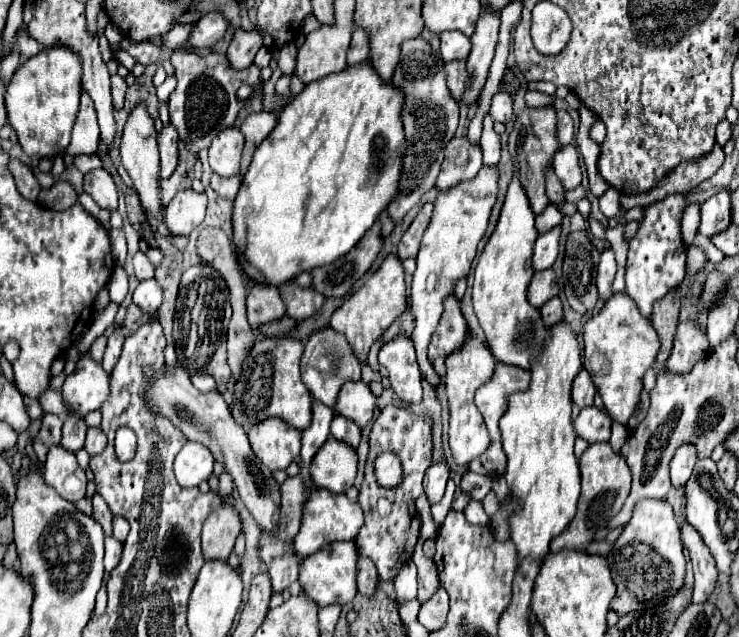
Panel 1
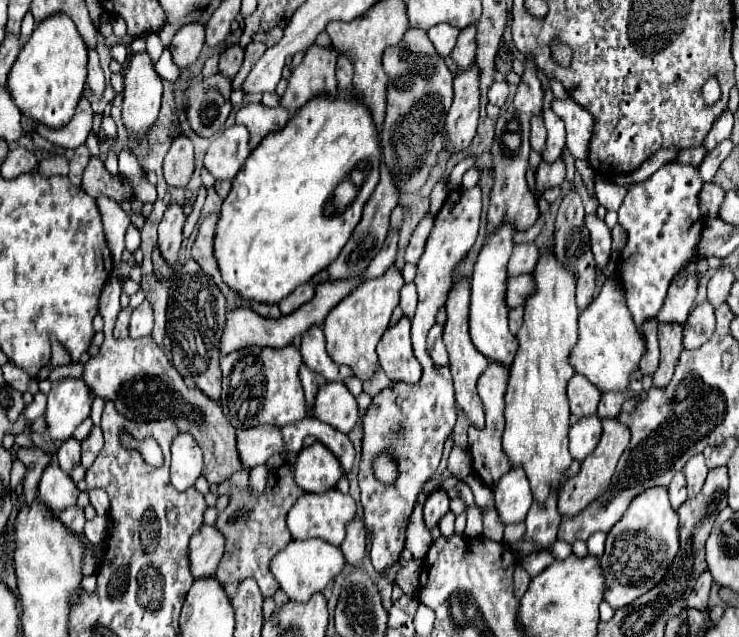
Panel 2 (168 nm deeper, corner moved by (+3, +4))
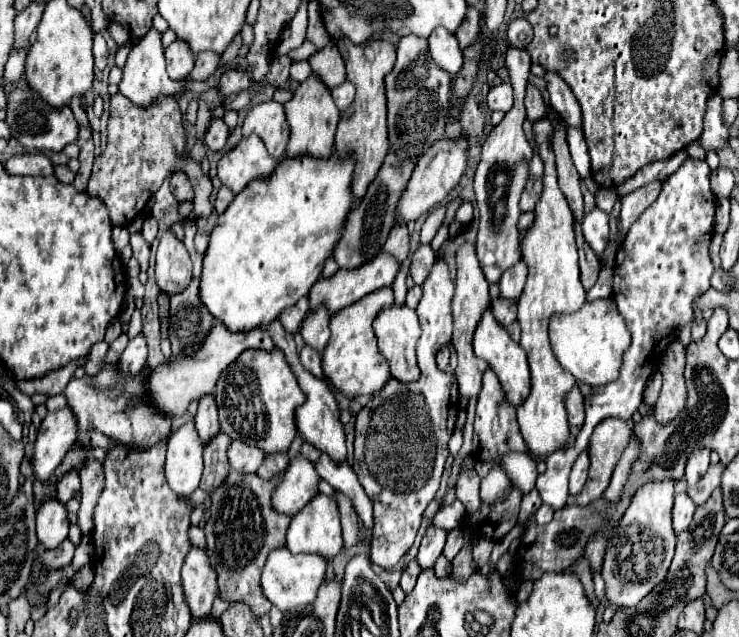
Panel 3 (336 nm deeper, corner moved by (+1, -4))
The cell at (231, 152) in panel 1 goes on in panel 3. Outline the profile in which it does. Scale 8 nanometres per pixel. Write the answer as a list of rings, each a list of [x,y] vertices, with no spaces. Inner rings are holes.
[[[252,135],[218,161],[218,177],[232,193],[240,193],[250,181],[270,177],[276,165],[278,161],[268,155],[260,137]]]

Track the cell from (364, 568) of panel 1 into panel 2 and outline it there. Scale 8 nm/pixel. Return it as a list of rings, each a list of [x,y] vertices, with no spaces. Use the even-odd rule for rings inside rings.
[[[354,519],[348,525],[348,535],[342,541],[342,545],[340,545],[346,561],[350,565],[354,565],[354,567],[360,567],[362,559],[366,555],[366,537],[364,537],[364,531],[366,531],[364,523],[360,519]]]

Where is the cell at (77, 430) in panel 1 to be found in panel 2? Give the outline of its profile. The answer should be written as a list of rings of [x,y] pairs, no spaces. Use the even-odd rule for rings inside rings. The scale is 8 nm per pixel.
[[[74,437],[66,439],[56,453],[56,461],[66,473],[70,473],[80,463],[80,441]]]

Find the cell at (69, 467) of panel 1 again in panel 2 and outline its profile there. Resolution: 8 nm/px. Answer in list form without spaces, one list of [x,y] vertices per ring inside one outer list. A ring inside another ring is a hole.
[[[50,463],[44,469],[44,475],[40,479],[38,485],[38,497],[56,513],[60,513],[62,509],[76,505],[78,499],[78,487],[72,481],[72,477],[68,473],[62,471],[62,467],[58,467],[56,463]]]

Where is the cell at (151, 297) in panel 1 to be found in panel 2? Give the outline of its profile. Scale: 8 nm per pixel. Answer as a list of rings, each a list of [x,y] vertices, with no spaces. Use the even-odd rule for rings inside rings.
[[[144,301],[140,307],[132,311],[130,319],[130,337],[146,337],[152,333],[152,323],[154,315],[150,309],[150,301]]]

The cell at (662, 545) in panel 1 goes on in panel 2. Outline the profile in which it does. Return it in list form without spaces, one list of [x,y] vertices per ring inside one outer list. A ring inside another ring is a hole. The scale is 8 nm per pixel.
[[[666,487],[646,489],[642,495],[634,497],[624,517],[608,533],[606,551],[600,557],[606,579],[606,603],[612,609],[618,609],[654,589],[668,573],[678,549],[678,513],[670,507]]]

